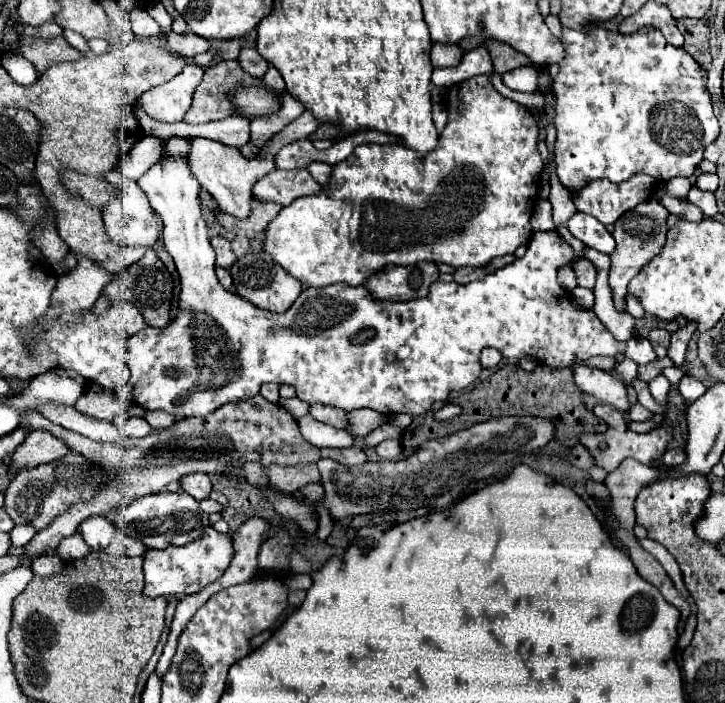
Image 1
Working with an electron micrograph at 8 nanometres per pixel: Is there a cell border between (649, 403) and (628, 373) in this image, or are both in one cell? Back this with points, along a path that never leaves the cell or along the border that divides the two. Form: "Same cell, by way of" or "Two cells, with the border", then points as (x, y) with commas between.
Two cells, with the border (637, 401), (637, 393), (633, 388), (632, 382), (638, 377)

